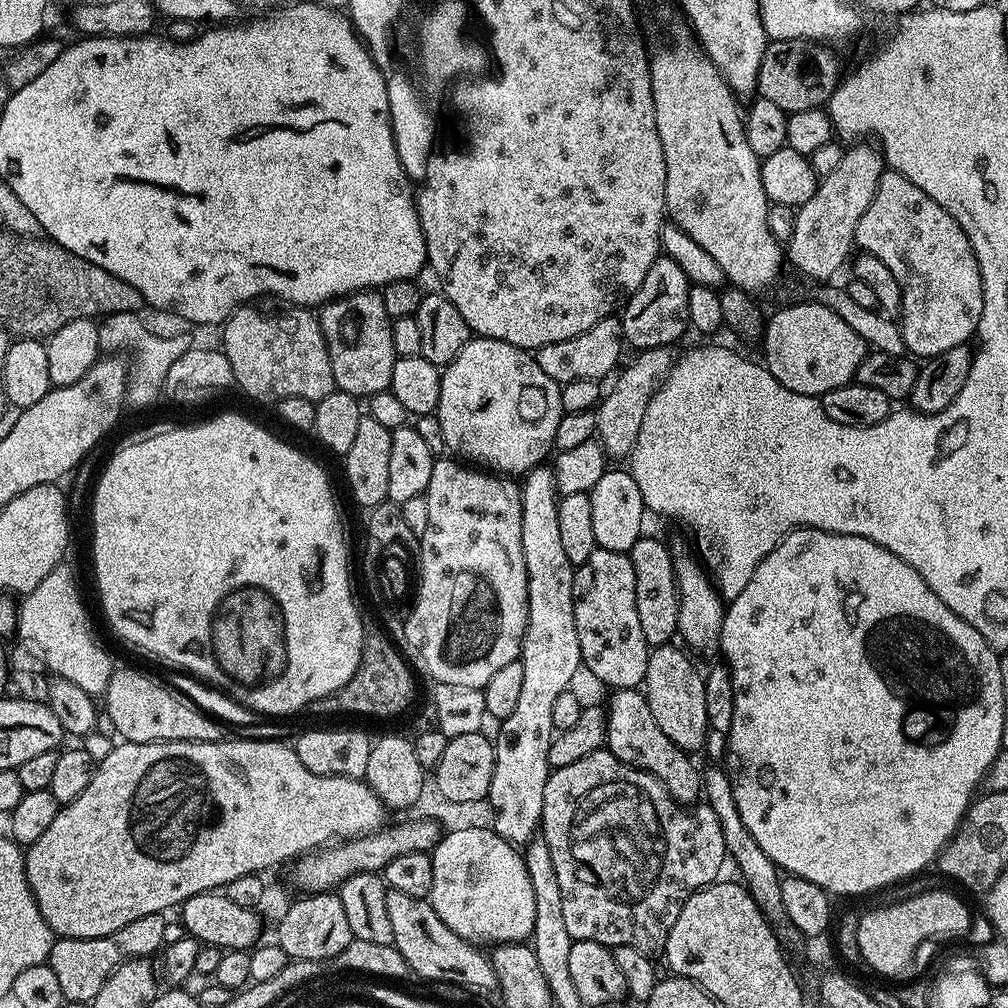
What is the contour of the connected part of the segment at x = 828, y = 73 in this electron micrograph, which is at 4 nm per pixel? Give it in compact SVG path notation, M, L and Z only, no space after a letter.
M774 40L762 54L756 92L759 98L775 102L786 113L824 108L840 85L840 60L831 47L811 40Z

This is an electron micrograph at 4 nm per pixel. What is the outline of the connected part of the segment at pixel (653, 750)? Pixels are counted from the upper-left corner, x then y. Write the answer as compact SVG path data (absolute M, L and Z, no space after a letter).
M618 688L611 693L606 703L606 748L624 764L639 768L641 772L650 772L668 791L669 796L680 806L692 806L702 796L702 772L692 765L693 757L682 751L662 729L654 722L650 706L643 691L634 688Z

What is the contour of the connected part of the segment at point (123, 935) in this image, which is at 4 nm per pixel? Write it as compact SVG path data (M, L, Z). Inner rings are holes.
M165 913L146 914L146 918L138 918L130 922L130 926L122 926L114 934L106 934L102 938L70 938L62 936L52 941L52 949L47 964L54 970L58 983L62 986L65 1001L87 1005L102 990L106 978L114 974L114 970L125 960L152 958L165 947L164 935L168 932Z

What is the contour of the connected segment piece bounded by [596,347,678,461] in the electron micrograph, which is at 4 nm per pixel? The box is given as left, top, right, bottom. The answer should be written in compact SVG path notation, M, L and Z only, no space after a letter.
M671 347L637 351L633 355L636 357L619 369L615 377L616 385L609 392L607 389L603 393L596 412L596 436L604 447L604 455L613 461L620 460L623 456L624 459L631 457L632 449L638 442L638 430L642 430L646 406L650 406L650 398L654 398L654 394L664 385L665 378L670 375L672 366L678 359L677 353L672 351Z

